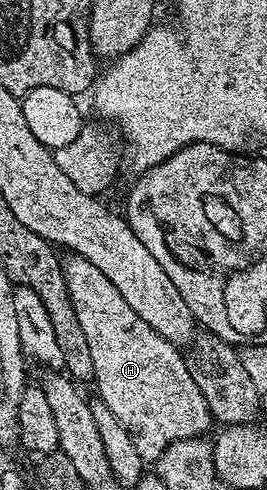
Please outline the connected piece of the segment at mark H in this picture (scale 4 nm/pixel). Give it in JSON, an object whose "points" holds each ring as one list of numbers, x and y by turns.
{"points":[[71,257,68,263,64,262,62,264,62,269,65,285,69,289,69,297,73,301,73,309,77,312,77,322,81,325,81,330,85,332,85,338,89,340,89,353,93,356,93,373,95,374,93,386,99,390,98,402,107,406,109,413,113,413,113,417,117,417,119,424,127,430,133,441,136,456,140,460,156,459,156,461,159,461,174,448,177,441,206,436,208,434,207,430,213,427,211,411,207,407,205,397,201,397,201,389,197,389,197,381,193,381,193,377,189,373,184,352,180,348,174,347,169,341,165,341,165,337,161,337,161,333,157,333,157,329,145,325,145,321,141,321,141,317,137,317,137,313,133,313,133,309,125,301,125,297,121,297,121,293,117,293,117,285,113,285,113,281,109,281,109,277,105,277,105,273,101,273,101,269,97,269,97,265,93,265,93,261,80,257]]}

